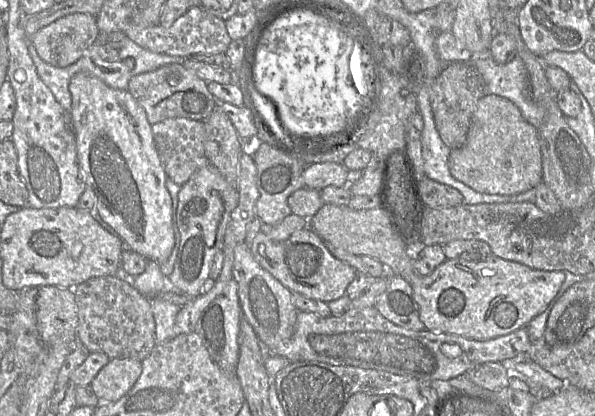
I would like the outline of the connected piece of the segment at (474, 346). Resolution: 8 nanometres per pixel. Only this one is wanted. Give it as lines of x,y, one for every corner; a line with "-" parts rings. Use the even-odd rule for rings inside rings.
374,307
346,310
341,315
330,315
322,317
313,312
299,311
297,314
296,329
292,337
283,343
279,343
269,354
285,357
290,362
319,361
335,366
354,366
364,369
375,369
389,373
411,376
419,382
430,382
432,380
450,380
466,374
471,369
487,363
502,362
514,357
526,357
531,345
526,327
522,327
507,335
490,340
474,340
461,335
432,332
427,329
414,331
394,324
389,321
-
443,343
457,344
462,349
460,356
448,358
441,352

